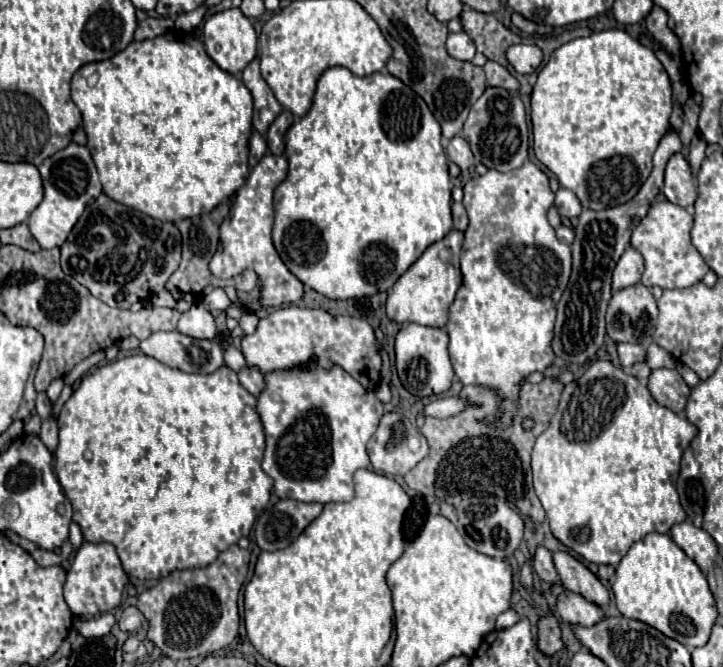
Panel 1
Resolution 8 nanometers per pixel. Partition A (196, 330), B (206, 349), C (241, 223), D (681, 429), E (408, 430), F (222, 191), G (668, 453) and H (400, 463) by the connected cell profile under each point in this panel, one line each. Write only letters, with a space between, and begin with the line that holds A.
A
B
C
D G
E H
F

